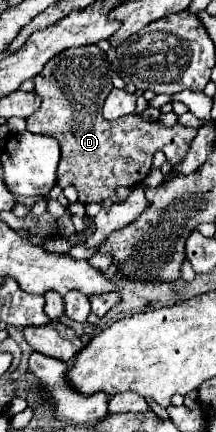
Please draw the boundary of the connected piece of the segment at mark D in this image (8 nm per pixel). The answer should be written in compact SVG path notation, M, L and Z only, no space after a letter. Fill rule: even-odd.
M93 44L63 50L33 78L35 94L41 98L41 108L27 118L27 130L53 136L61 144L57 184L61 188L73 184L79 192L81 204L111 198L115 186L139 184L151 170L155 150L163 150L171 166L181 162L189 142L197 134L197 130L185 126L175 124L167 128L161 122L141 120L136 113L117 120L105 120L101 108L113 88L111 78L113 68L107 54Z

